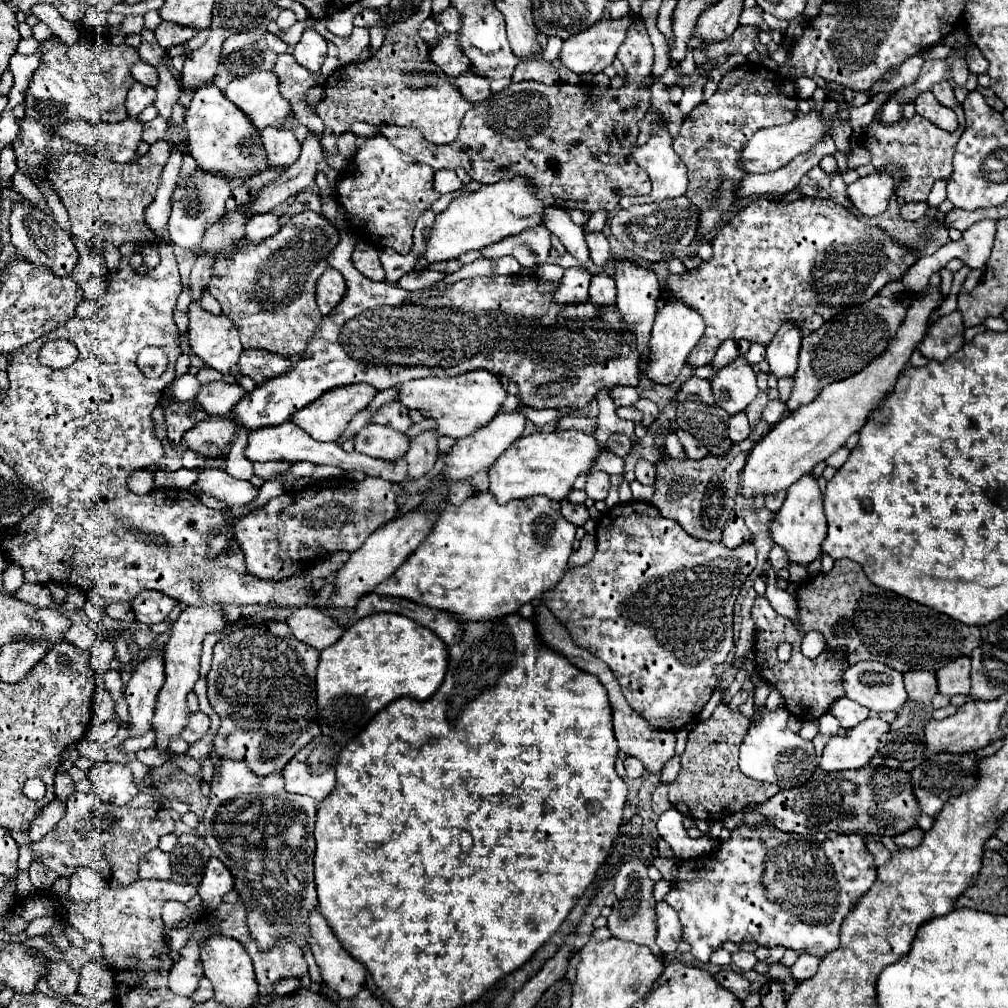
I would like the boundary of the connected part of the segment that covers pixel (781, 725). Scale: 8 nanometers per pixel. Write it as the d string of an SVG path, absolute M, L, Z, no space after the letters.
M778 707L774 713L764 709L760 721L752 721L752 727L740 745L740 769L744 775L754 777L756 781L776 783L780 789L794 789L810 779L818 767L814 745L812 741L804 741L786 729L788 717L790 713L786 713L784 707Z

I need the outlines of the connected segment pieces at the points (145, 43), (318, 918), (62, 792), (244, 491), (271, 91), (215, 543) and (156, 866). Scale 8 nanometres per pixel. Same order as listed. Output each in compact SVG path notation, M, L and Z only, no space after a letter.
M142 29L142 31L140 31L140 37L142 37L142 43L140 43L140 49L138 49L140 57L142 57L146 63L150 63L150 65L158 65L160 57L164 57L167 59L167 65L170 72L173 75L176 75L177 79L180 79L180 73L173 67L170 57L168 57L166 51L156 43L154 31L150 31L150 29Z
M314 911L308 919L308 925L310 925L310 931L312 931L312 939L310 939L310 945L312 945L312 955L320 967L320 973L322 973L322 979L324 979L324 985L332 991L336 991L340 995L340 999L348 999L352 1001L360 991L362 987L366 985L366 969L362 963L358 963L356 959L352 959L338 943L338 939L334 937L330 925L326 923L326 919L320 915L320 911Z
M66 771L58 772L54 780L56 797L65 802L68 797L75 792L74 781Z
M204 467L198 475L198 485L202 493L226 503L226 507L242 507L258 497L258 487L254 487L250 481L234 479L222 469Z
M254 71L234 79L226 87L226 97L234 101L260 131L266 125L282 127L292 111L290 101L280 95L280 81L274 71Z
M230 525L228 533L218 535L218 537L215 537L210 541L210 553L208 553L208 557L214 557L214 555L220 553L226 547L228 539L232 538L234 538L234 531L232 525Z
M158 847L146 853L140 861L138 877L140 879L170 879L170 855L160 851Z

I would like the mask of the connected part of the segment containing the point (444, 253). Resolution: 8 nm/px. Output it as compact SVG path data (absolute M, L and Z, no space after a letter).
M510 177L504 181L498 181L494 185L482 185L478 191L466 197L454 199L446 211L442 211L428 237L428 247L424 257L416 263L416 271L426 269L434 261L450 261L458 257L460 253L482 249L490 243L496 243L504 237L516 235L524 229L536 227L544 223L544 211L548 205L544 205L536 197L536 187L530 183L528 177Z

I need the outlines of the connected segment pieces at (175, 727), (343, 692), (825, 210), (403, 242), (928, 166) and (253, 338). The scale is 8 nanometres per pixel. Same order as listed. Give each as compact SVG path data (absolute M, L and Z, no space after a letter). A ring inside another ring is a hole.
M184 607L182 615L176 619L174 627L172 627L172 635L164 645L164 671L166 671L166 681L164 687L158 693L156 699L156 711L154 711L154 733L156 733L156 741L154 741L154 749L158 749L160 753L170 753L168 745L172 739L180 737L180 733L184 731L184 727L188 725L190 719L190 711L186 705L186 695L194 689L194 683L198 681L198 671L200 671L200 655L202 655L202 641L206 633L218 631L226 625L226 621L222 619L224 611L222 609L190 609Z
M374 613L354 621L338 643L320 653L316 673L318 723L340 745L350 743L386 705L400 697L430 699L440 689L448 665L446 643L406 615Z
M804 197L796 201L758 199L742 209L720 233L712 239L714 257L702 261L700 269L688 275L672 275L664 299L686 301L706 321L706 335L692 349L687 363L692 367L706 365L714 359L716 349L724 339L748 339L750 343L768 345L784 321L798 321L804 335L818 329L826 319L834 317L840 309L860 305L874 297L890 279L900 279L904 271L914 265L916 255L898 247L882 229L862 225L852 211L834 203L832 199Z
M384 135L366 139L350 161L338 185L338 201L348 213L350 229L364 241L392 247L406 255L412 249L412 231L418 217L440 197L432 187L434 169L398 151Z
M952 105L952 111L958 115L958 129L948 133L944 129L940 129L938 125L934 125L932 121L914 115L912 119L902 119L896 125L880 125L876 119L868 125L868 129L862 133L864 137L864 145L866 149L872 153L872 165L876 169L882 169L888 163L898 163L904 167L906 173L906 181L902 183L902 187L898 189L898 197L902 197L906 203L912 201L926 201L934 181L938 179L948 179L952 173L952 155L954 155L954 147L958 143L958 137L962 135L964 129L964 111L962 105Z
M302 211L272 237L258 245L236 247L232 257L218 257L212 269L212 279L208 283L208 291L222 305L222 315L232 319L240 331L244 349L268 349L280 353L284 357L294 357L306 349L306 345L316 335L322 313L316 305L316 281L330 267L328 257L336 247L336 227L328 221L324 223L322 215L314 211Z

